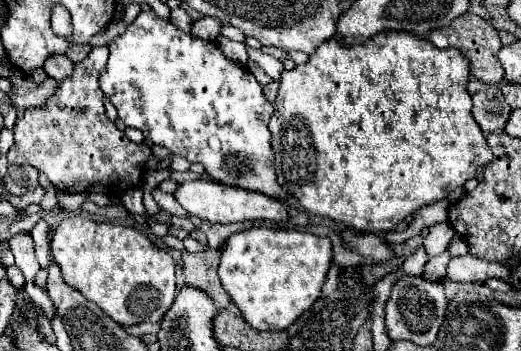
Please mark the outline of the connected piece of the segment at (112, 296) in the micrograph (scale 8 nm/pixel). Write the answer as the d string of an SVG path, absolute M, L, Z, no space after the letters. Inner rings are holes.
M76 214L62 220L56 228L52 254L64 280L122 326L158 322L176 296L176 262L172 254L154 246L150 238L136 228L94 222Z

